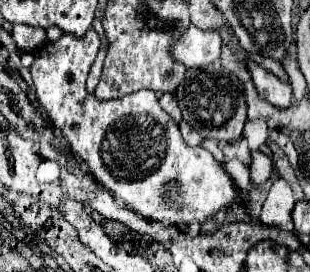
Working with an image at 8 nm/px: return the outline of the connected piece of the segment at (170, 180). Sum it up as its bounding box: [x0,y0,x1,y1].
[30,27,238,227]

